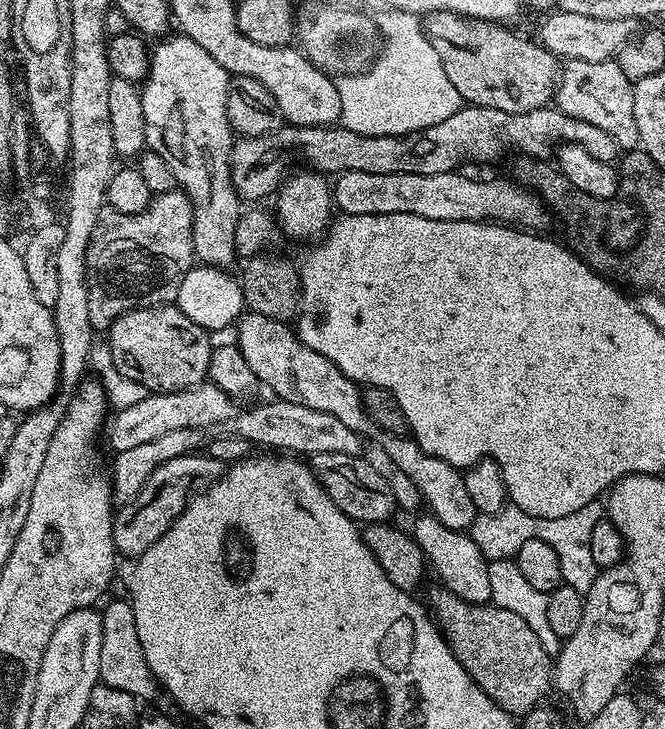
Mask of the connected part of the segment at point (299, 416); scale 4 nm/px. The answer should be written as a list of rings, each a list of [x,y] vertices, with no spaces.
[[[268,398],[265,404],[237,411],[228,421],[227,431],[240,440],[248,440],[252,446],[261,444],[264,450],[279,450],[284,454],[303,454],[311,458],[316,454],[339,453],[359,456],[362,452],[362,438],[359,433],[342,426],[334,414],[322,410],[310,410],[294,402],[279,398]]]

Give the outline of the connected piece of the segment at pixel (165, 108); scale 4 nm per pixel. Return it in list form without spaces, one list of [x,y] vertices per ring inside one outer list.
[[[183,34],[169,35],[161,39],[155,49],[151,49],[151,64],[148,74],[142,81],[140,93],[142,114],[145,115],[145,138],[147,147],[161,156],[166,166],[173,172],[177,185],[188,195],[192,203],[192,233],[194,234],[194,254],[201,265],[217,270],[231,269],[231,264],[238,259],[236,251],[236,226],[242,215],[241,197],[232,187],[232,145],[234,133],[228,120],[226,94],[230,73],[198,42]]]

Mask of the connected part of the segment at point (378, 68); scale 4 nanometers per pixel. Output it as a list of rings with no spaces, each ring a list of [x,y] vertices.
[[[392,10],[387,14],[389,16],[384,21],[379,21],[378,28],[383,35],[384,32],[388,35],[388,45],[379,49],[376,59],[363,72],[339,77],[336,85],[340,95],[339,123],[363,136],[405,136],[411,132],[422,132],[450,118],[450,114],[462,106],[458,90],[454,90],[454,86],[450,86],[450,78],[446,78],[445,63],[440,58],[440,52],[434,50],[428,41],[421,21],[411,11]]]

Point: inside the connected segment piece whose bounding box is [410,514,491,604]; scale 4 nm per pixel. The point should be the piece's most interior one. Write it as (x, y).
(462, 568)

